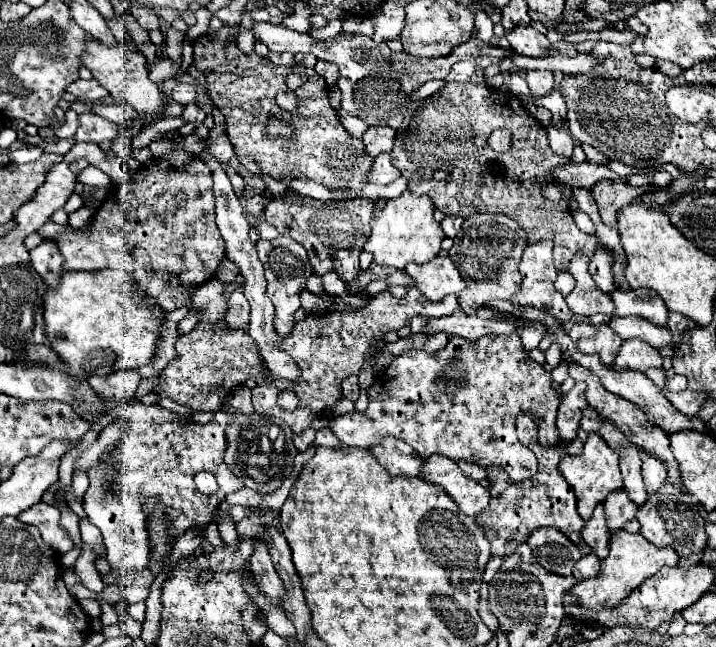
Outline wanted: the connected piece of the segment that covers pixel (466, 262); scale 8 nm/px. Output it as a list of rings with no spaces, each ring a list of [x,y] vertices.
[[[477,213],[463,221],[461,231],[453,237],[449,257],[457,265],[463,281],[467,283],[467,287],[457,295],[459,305],[465,313],[475,313],[489,299],[505,297],[503,293],[517,293],[517,289],[521,287],[519,261],[525,245],[525,231],[521,231],[521,227],[513,219],[507,219],[499,213]]]

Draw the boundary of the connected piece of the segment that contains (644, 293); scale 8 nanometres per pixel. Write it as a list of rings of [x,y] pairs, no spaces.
[[[613,289],[609,297],[613,299],[617,317],[639,315],[665,327],[665,317],[667,317],[665,303],[655,293],[649,293],[649,289],[633,289],[627,293],[621,289]]]

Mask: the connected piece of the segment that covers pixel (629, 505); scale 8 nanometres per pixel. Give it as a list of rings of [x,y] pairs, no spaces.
[[[625,491],[611,493],[603,501],[603,507],[605,507],[609,535],[617,533],[619,529],[625,529],[625,525],[629,521],[633,521],[635,513],[637,513],[637,505],[633,505],[633,501],[629,501],[629,497],[625,497]]]

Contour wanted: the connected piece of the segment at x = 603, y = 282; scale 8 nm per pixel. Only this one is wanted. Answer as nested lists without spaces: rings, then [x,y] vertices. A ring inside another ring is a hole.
[[[597,245],[597,251],[589,263],[589,273],[593,277],[593,281],[597,283],[597,287],[603,291],[603,293],[609,293],[615,283],[613,283],[613,263],[615,263],[615,257],[613,257],[613,251],[603,247],[603,245]]]

